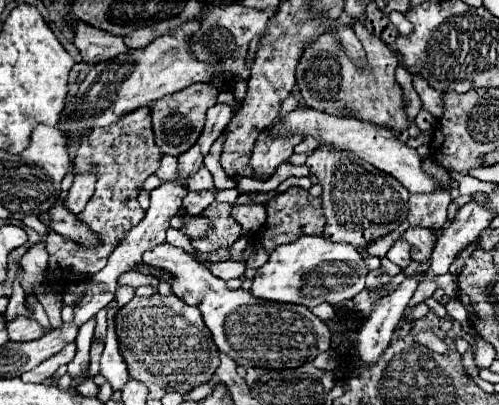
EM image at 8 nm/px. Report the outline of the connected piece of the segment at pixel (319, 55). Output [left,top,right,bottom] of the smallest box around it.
[297,19,409,131]

